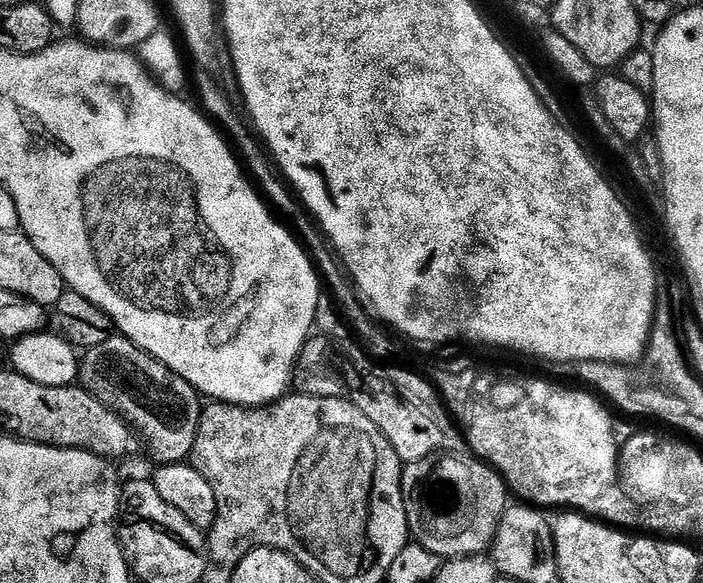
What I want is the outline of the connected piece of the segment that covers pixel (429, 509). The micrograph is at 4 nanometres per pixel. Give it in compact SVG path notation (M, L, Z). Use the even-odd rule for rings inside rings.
M449 450L427 456L413 464L404 464L402 494L411 539L441 558L478 556L487 553L493 545L500 520L510 505L510 489L495 468L471 455L455 456Z

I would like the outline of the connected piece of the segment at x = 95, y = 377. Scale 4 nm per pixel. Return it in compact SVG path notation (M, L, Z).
M117 334L110 342L83 353L78 380L95 400L118 413L133 433L148 443L148 452L157 465L183 464L191 457L200 429L202 397L186 378L174 374L161 360L146 358L136 345Z

